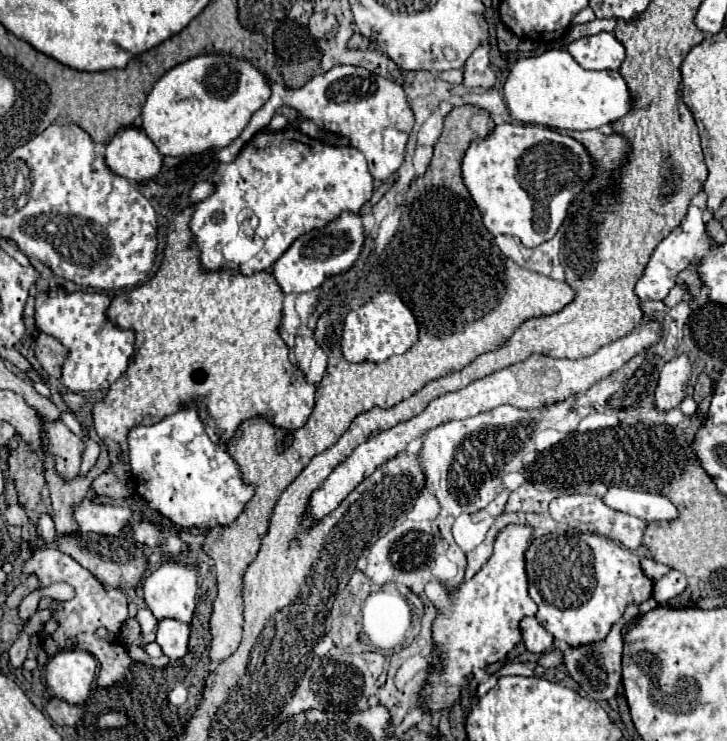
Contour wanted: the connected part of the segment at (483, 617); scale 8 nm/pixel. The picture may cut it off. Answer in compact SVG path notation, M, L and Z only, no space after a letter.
M506 525L494 539L494 553L482 565L482 569L466 583L458 587L454 599L448 599L444 587L438 581L426 585L428 599L436 605L440 615L434 621L434 645L440 651L440 669L434 669L428 677L428 685L422 697L428 699L432 719L438 723L442 713L452 707L460 695L464 677L474 669L484 669L490 663L506 659L508 651L522 641L520 621L534 617L538 605L528 595L526 575L526 551L534 541L534 527L530 525Z

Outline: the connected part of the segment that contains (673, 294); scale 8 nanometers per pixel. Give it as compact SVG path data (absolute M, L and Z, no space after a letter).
M676 285L674 289L670 289L668 297L664 299L664 305L666 305L666 307L674 307L674 305L678 305L678 303L684 299L686 293L688 293L688 287L686 287L686 285Z

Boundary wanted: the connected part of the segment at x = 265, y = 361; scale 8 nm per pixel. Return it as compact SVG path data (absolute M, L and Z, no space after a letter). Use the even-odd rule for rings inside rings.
M184 207L170 221L164 259L156 275L148 283L116 295L106 311L108 321L112 321L118 329L132 331L136 335L136 353L130 359L126 373L118 381L114 381L106 397L92 407L96 433L110 455L110 469L92 481L92 487L98 495L106 495L112 499L126 497L122 495L122 485L128 485L130 467L116 467L116 461L118 457L126 455L124 449L128 449L128 431L132 427L154 425L198 399L206 403L210 421L214 423L214 433L208 433L214 443L226 443L226 435L230 439L242 421L256 415L264 415L274 427L296 431L306 423L314 407L316 387L304 379L304 373L298 367L290 365L290 347L278 333L284 293L280 293L280 287L276 285L272 273L264 271L254 273L252 277L244 277L242 273L232 273L230 269L214 273L202 271L198 263L200 253L196 249L196 243L192 241L192 233L188 233L190 217L192 207Z

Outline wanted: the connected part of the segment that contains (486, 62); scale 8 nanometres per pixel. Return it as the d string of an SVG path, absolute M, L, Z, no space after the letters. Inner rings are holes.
M480 45L464 65L464 85L472 87L494 87L496 77L490 63L490 45Z

